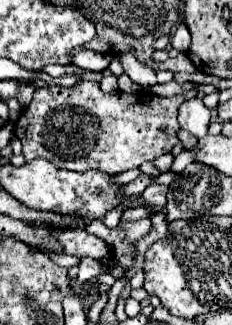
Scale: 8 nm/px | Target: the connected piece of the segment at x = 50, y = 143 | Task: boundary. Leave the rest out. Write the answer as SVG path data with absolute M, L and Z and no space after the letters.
M80 80L72 88L44 86L34 90L32 102L22 110L16 122L16 136L24 146L24 156L28 162L32 158L46 158L48 162L64 170L76 170L76 172L102 170L108 174L120 174L124 170L142 166L144 162L156 160L158 156L172 150L172 146L178 142L178 130L180 130L176 122L178 108L182 102L190 98L196 98L196 90L186 92L182 96L160 98L142 90L134 94L126 94L126 92L104 94L96 82L86 82L86 80Z

